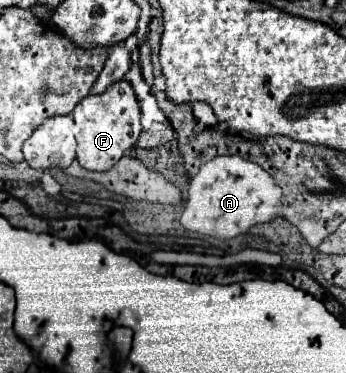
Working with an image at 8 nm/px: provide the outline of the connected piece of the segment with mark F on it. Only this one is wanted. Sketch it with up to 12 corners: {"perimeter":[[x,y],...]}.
{"perimeter":[[128,81],[84,97],[76,157],[106,171],[140,137],[140,105]]}

